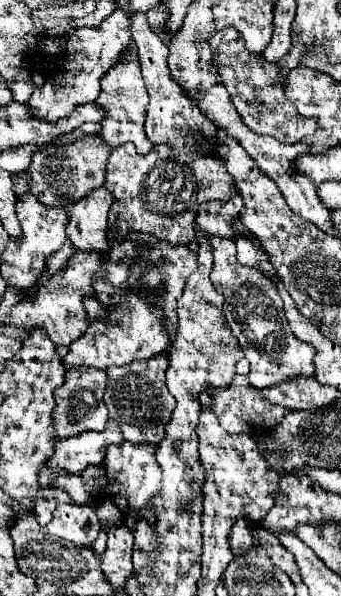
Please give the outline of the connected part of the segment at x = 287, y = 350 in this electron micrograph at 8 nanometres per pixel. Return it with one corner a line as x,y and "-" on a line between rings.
212,238
212,246
214,266
210,272
210,280
216,292
224,296
226,322
232,328
234,336
238,338
238,344
242,346
246,358
250,360
248,374
250,384
262,390
298,374
312,376
314,374
312,358
316,350
312,348
312,344
306,344
292,334
276,286
260,270
238,262
236,244
232,238

